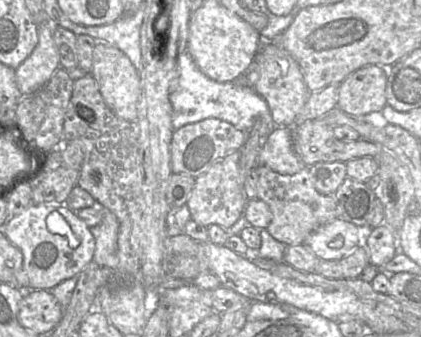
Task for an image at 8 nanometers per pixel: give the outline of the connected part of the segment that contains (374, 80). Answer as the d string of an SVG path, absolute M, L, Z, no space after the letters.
M367 65L346 77L338 88L337 107L353 116L381 113L387 105L388 68Z

